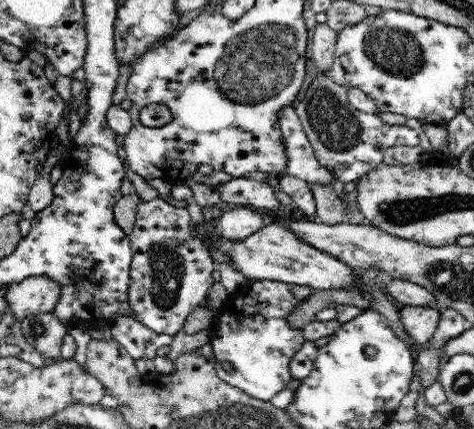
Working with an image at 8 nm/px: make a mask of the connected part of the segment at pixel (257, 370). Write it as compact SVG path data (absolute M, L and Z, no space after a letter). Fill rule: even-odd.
M276 280L248 281L244 287L230 293L228 299L217 310L213 318L213 328L208 328L203 335L204 340L209 342L215 356L215 371L217 375L229 385L239 388L247 395L254 398L270 401L278 392L286 388L286 384L293 380L290 375L290 360L307 341L302 329L294 329L288 324L288 316L298 308L301 300L297 300L292 293L289 283ZM222 362L230 364L230 369L222 367Z

